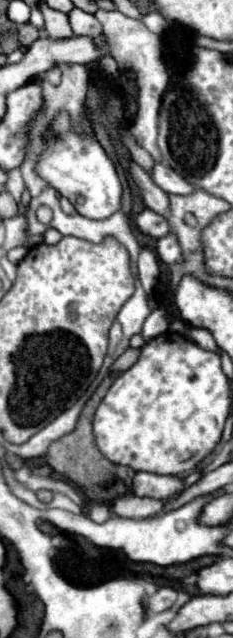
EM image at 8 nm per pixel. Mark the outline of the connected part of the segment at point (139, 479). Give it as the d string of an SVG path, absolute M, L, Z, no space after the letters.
M135 473L133 477L133 493L139 497L167 499L183 489L183 481L179 477L155 475L155 473Z

